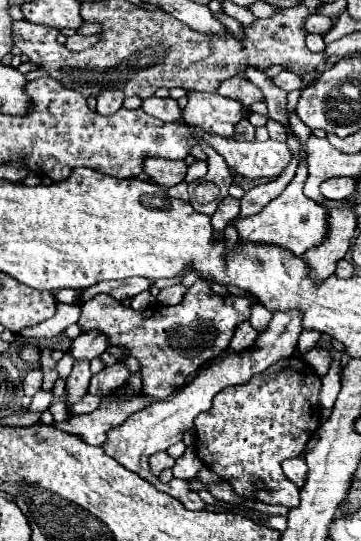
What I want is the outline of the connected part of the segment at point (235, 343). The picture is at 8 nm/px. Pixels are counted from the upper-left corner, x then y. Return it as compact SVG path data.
M243 321L243 323L239 323L239 327L237 327L237 331L235 331L235 335L233 335L233 339L231 339L231 343L229 343L229 347L219 355L219 357L225 357L227 353L233 353L233 351L243 351L243 349L247 349L247 347L251 347L253 343L255 343L255 337L257 337L259 333L251 327L251 323L249 321Z

